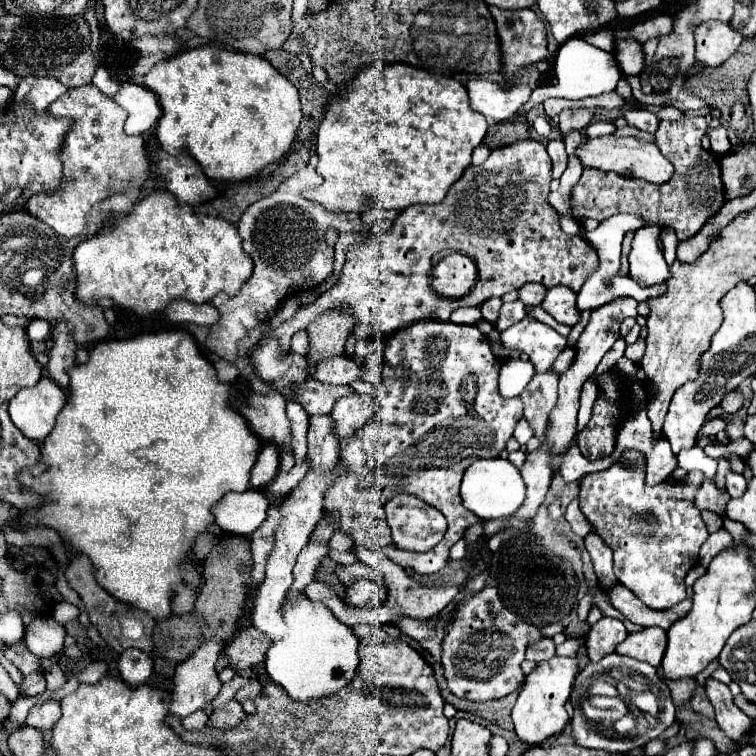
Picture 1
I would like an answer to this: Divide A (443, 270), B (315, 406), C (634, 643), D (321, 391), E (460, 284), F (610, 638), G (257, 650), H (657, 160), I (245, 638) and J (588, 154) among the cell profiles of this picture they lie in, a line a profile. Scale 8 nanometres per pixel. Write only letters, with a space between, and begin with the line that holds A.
A E
B D
C
F
G I
H J

